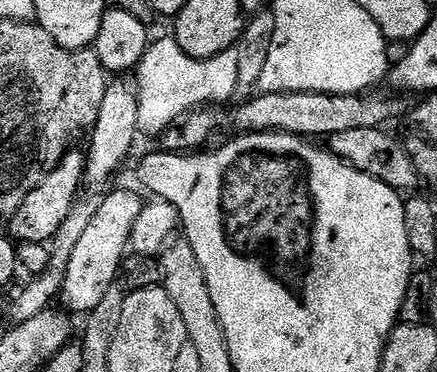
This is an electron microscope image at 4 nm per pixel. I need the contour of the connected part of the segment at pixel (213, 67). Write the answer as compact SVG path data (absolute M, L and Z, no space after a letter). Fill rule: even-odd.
M175 37L160 38L151 43L134 74L138 96L138 130L141 135L163 135L176 119L193 108L222 104L234 96L237 84L235 49L208 58L191 58L176 43Z

